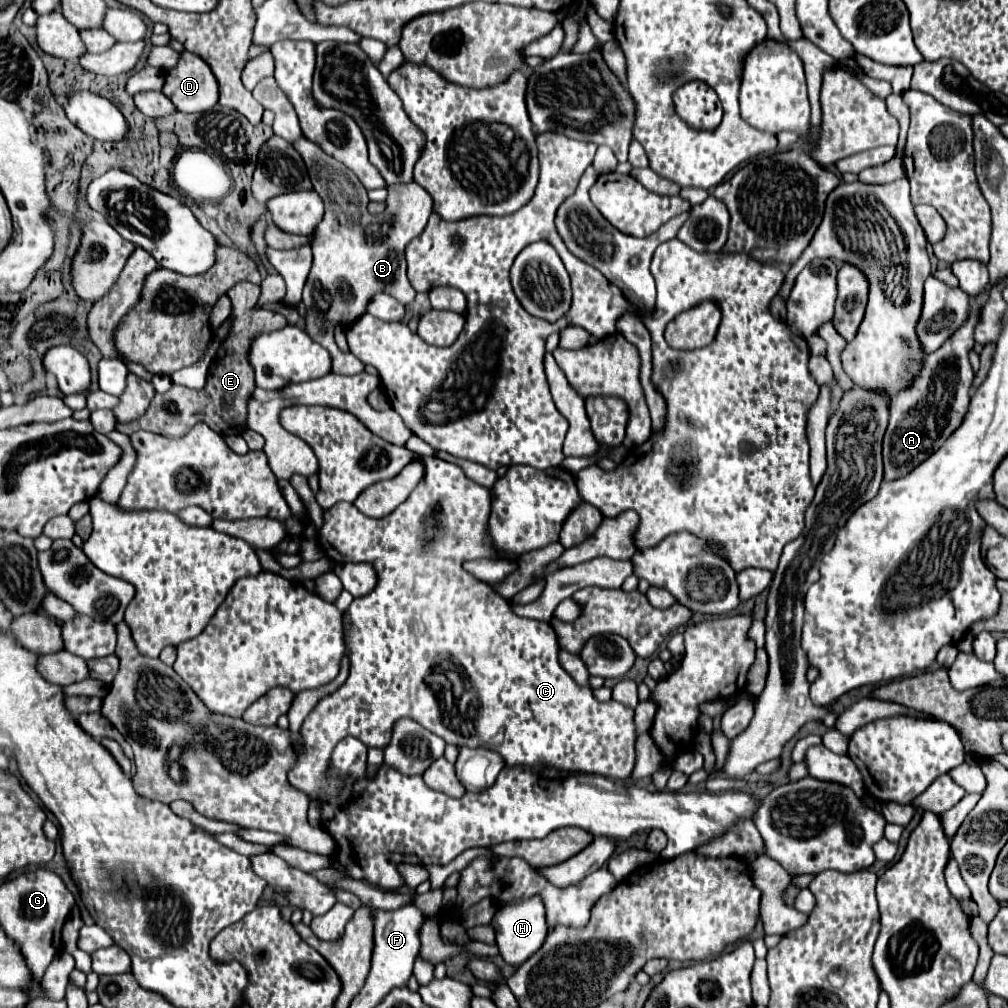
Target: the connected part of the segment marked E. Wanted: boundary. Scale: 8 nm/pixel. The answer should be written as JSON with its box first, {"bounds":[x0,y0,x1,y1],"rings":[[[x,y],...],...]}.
{"bounds":[138,281,288,439],"rings":[[[248,281],[236,283],[228,293],[228,297],[232,302],[232,313],[230,315],[230,331],[228,337],[222,341],[216,357],[210,363],[208,369],[208,391],[196,391],[196,389],[188,389],[182,385],[174,385],[170,391],[162,393],[162,395],[154,395],[154,399],[150,401],[150,413],[144,413],[142,417],[138,417],[138,427],[144,431],[154,431],[158,435],[164,437],[172,437],[178,439],[182,435],[186,435],[196,423],[208,423],[210,429],[214,429],[220,435],[238,435],[244,431],[244,421],[246,421],[246,403],[250,399],[250,393],[254,391],[254,371],[250,369],[250,363],[246,361],[246,353],[250,347],[250,341],[254,335],[262,333],[262,331],[270,331],[270,329],[278,329],[282,325],[286,325],[288,321],[274,311],[268,309],[258,309],[258,295],[260,295],[260,287]]]}

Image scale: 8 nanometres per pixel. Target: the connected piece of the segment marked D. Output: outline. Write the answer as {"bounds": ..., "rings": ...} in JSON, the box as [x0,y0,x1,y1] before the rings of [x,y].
{"bounds":[162,51,218,113],"rings":[[[182,51],[178,63],[164,71],[162,93],[182,113],[200,113],[218,103],[216,77],[198,55],[188,51]]]}

